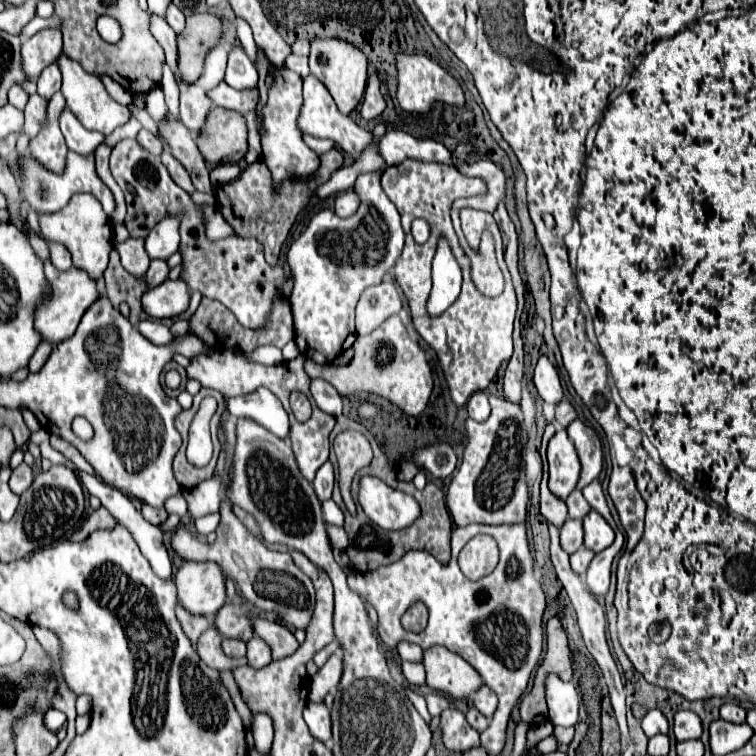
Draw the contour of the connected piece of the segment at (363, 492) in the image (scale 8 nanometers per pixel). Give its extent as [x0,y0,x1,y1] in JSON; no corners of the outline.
[359,476,421,530]

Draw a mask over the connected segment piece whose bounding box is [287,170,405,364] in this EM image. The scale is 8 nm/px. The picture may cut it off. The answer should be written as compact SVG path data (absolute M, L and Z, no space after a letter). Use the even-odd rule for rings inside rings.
M381 170L359 174L353 190L357 192L361 204L355 216L339 218L331 209L322 209L309 222L307 230L291 244L287 252L287 260L291 266L291 274L295 276L295 286L289 296L291 314L293 314L293 330L295 330L295 344L299 352L311 358L317 364L331 364L341 352L353 346L355 342L355 304L361 292L367 286L375 286L383 280L383 276L393 268L397 262L405 234L401 228L399 212L385 196L381 184Z

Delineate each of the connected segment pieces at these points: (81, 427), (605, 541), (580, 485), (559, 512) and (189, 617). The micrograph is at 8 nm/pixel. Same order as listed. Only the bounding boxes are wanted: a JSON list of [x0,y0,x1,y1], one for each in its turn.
[[73,416,93,440],[583,512,613,552],[567,420,603,490],[541,476,567,528],[177,608,211,648]]

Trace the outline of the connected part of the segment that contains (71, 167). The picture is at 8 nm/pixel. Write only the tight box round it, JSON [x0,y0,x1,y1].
[13,152,115,214]

